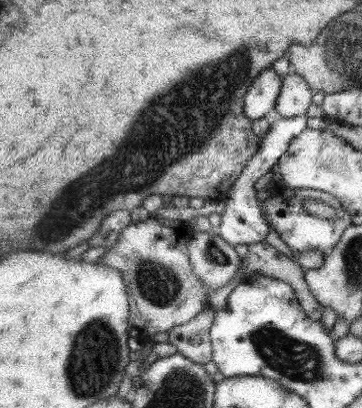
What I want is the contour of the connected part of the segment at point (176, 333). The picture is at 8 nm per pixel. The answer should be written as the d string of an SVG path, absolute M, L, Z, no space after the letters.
M206 308L193 320L167 331L168 343L189 361L204 365L210 361L209 331L214 312Z

